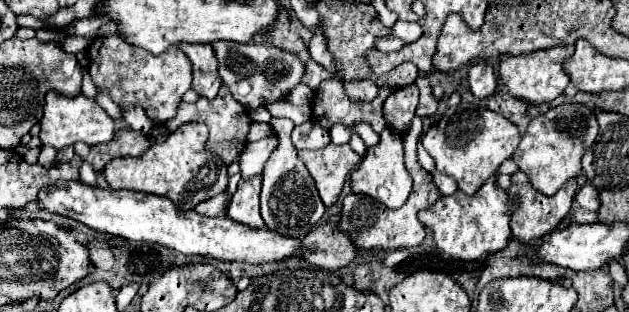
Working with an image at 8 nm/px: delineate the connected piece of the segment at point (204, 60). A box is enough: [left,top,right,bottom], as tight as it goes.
[178,44,222,100]

